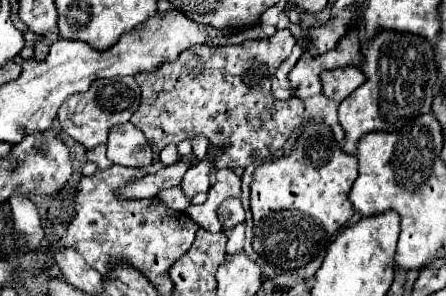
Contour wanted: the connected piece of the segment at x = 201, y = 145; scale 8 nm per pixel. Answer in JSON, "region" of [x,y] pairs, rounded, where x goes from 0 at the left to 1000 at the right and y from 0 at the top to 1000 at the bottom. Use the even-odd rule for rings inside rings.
{"region":[[[442,456],[428,473],[433,514],[446,537],[455,537],[462,527],[466,490],[466,470],[455,456]]]}

